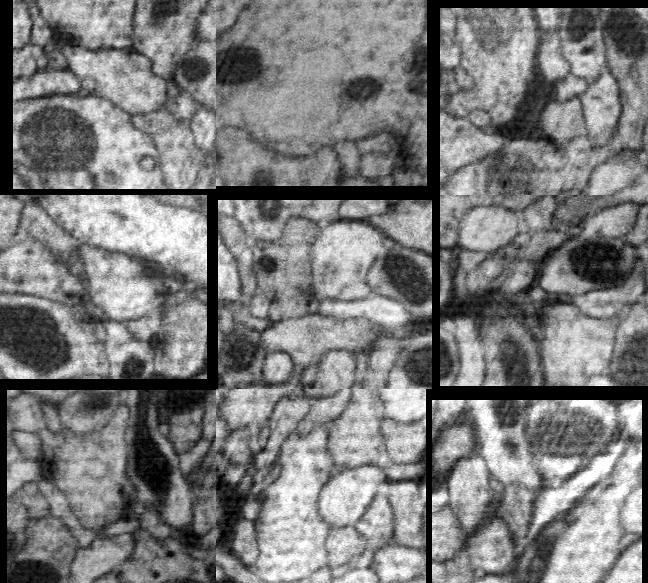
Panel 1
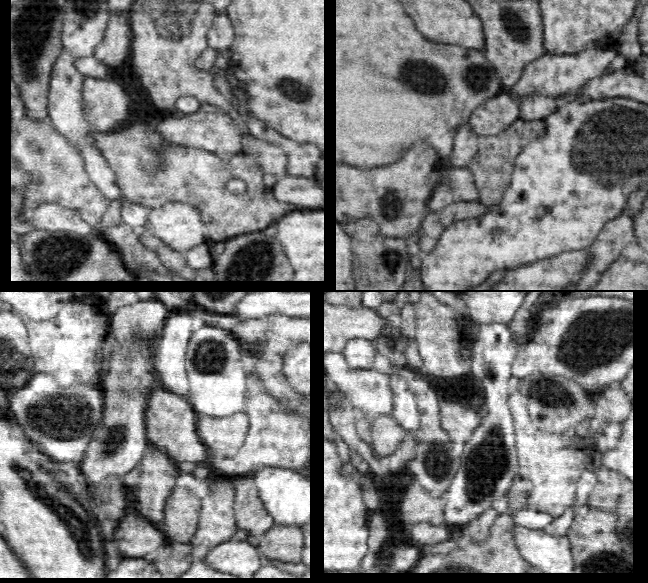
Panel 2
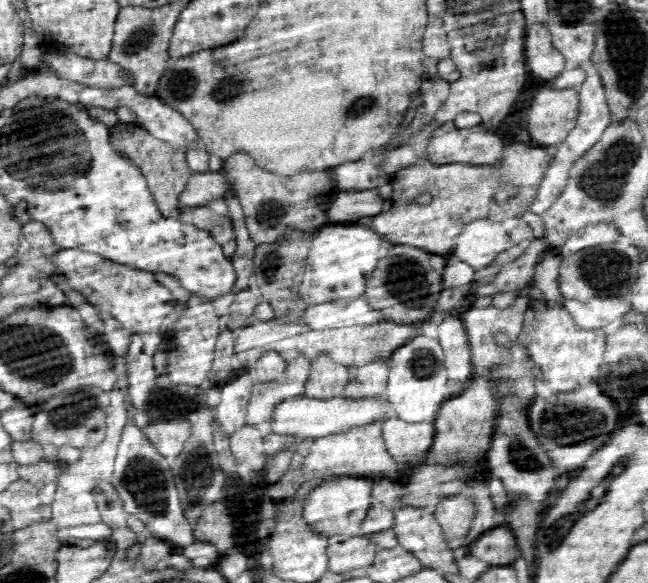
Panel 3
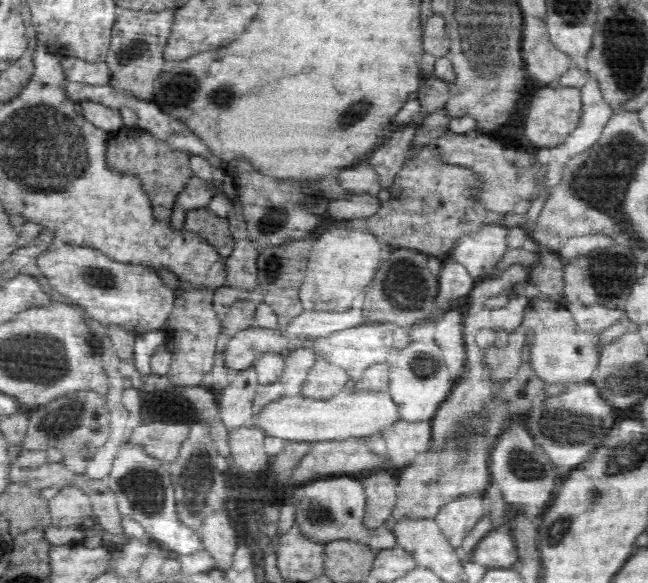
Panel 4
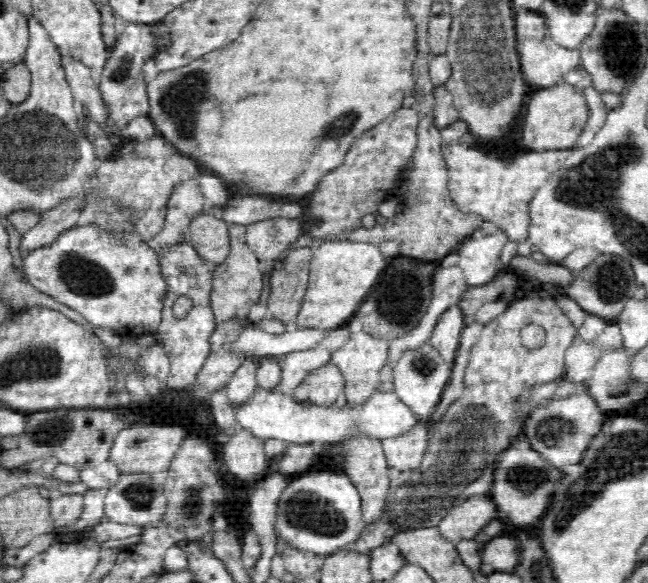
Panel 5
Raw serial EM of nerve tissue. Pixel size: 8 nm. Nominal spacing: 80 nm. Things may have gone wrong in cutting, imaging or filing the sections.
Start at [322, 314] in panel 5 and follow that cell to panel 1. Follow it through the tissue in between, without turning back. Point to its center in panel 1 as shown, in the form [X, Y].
[344, 252]

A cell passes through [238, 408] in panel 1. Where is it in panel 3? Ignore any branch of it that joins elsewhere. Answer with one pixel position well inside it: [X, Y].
[265, 396]

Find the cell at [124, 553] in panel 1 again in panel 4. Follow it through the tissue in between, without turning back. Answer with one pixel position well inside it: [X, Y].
[73, 567]

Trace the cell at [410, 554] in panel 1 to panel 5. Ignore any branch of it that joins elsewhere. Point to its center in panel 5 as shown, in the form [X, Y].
[387, 561]

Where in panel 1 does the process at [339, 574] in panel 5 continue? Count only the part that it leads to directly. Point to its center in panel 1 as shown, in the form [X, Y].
[345, 544]

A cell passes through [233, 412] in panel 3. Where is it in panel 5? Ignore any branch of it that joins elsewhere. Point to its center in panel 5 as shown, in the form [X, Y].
[239, 389]

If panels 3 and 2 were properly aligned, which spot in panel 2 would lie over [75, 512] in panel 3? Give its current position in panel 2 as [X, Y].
[557, 501]

